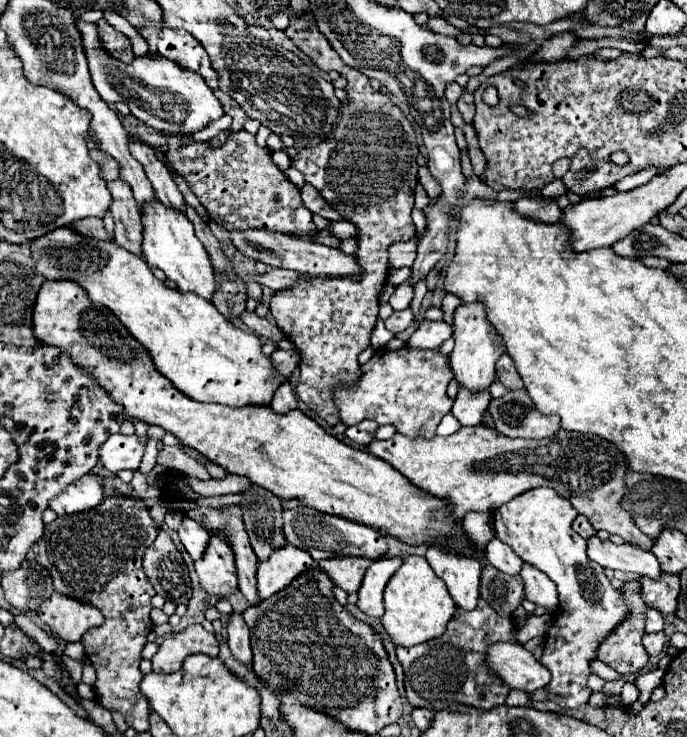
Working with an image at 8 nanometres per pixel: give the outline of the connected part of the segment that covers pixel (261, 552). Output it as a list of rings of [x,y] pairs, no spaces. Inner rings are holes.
[[[252,484],[242,492],[242,520],[258,560],[268,560],[270,552],[286,544],[282,532],[282,504],[270,490]]]

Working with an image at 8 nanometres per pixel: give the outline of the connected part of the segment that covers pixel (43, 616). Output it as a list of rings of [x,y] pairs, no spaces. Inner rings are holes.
[[[54,592],[40,604],[38,616],[64,642],[78,642],[86,630],[100,626],[104,620],[102,612],[92,604],[60,596],[60,592]]]

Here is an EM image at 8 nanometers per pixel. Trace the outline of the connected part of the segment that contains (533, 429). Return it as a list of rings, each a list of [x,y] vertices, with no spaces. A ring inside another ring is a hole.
[[[508,390],[502,398],[492,398],[488,404],[496,430],[510,438],[548,438],[560,430],[558,416],[538,412],[526,390]]]

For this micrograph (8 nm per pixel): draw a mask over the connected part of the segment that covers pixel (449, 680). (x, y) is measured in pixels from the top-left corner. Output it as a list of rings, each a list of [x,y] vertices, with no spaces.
[[[480,598],[472,612],[458,610],[442,636],[412,648],[396,648],[396,658],[404,668],[404,686],[410,706],[438,712],[450,708],[454,702],[480,710],[492,710],[504,704],[510,690],[488,672],[484,656],[486,648],[494,642],[516,642],[514,632],[514,620],[498,616],[496,610]]]

